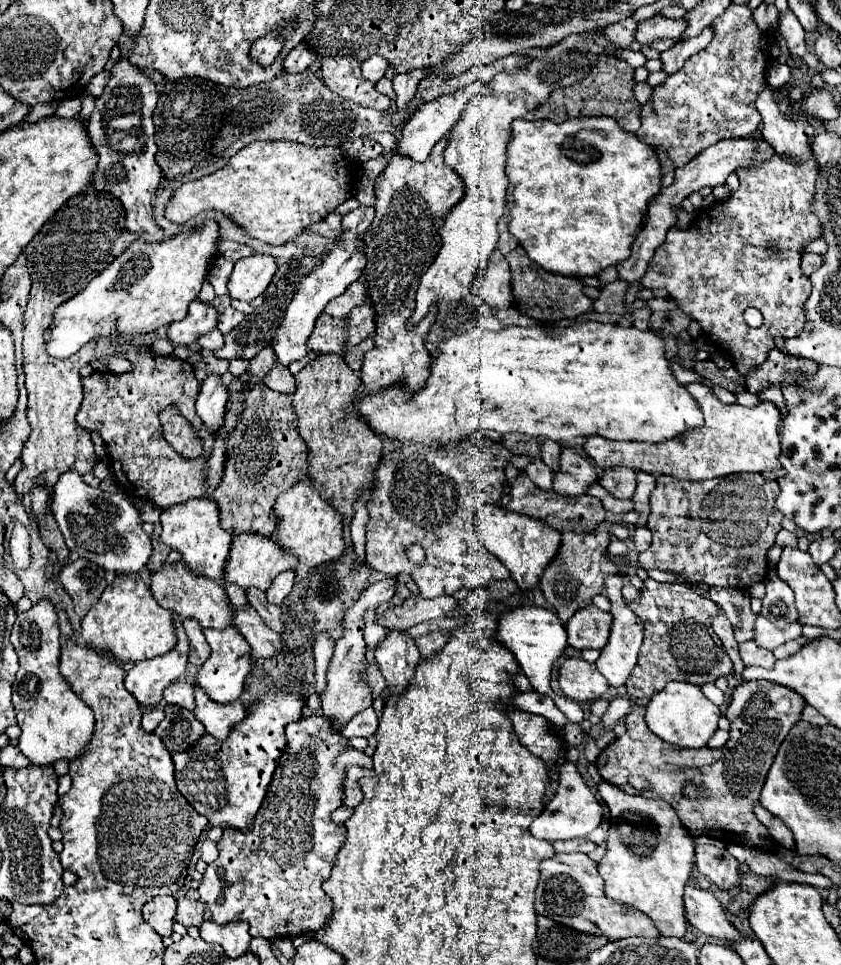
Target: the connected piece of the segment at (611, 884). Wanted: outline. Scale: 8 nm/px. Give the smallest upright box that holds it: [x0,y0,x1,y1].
[599,782,695,938]

